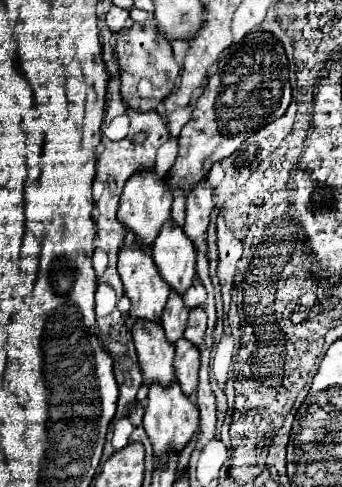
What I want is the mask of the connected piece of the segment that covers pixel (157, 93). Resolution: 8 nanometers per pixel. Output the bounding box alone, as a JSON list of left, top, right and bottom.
[115,18,179,112]

